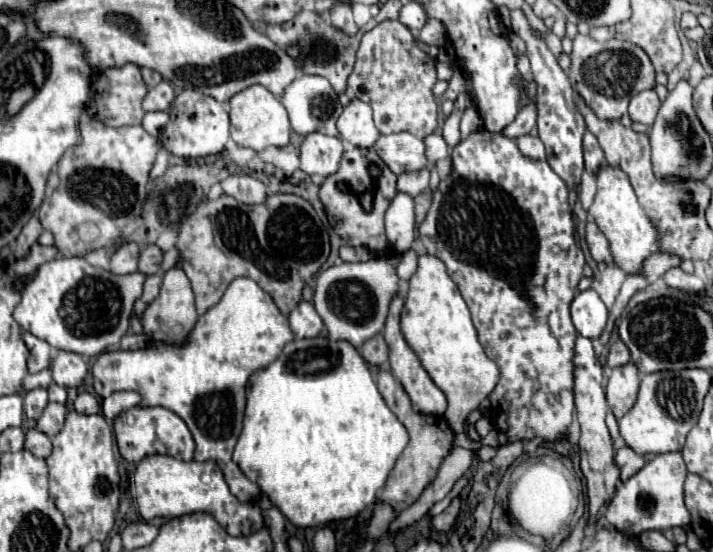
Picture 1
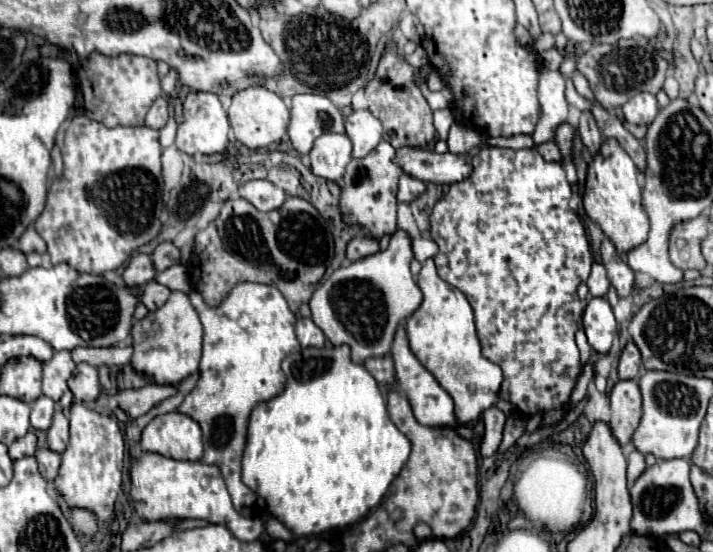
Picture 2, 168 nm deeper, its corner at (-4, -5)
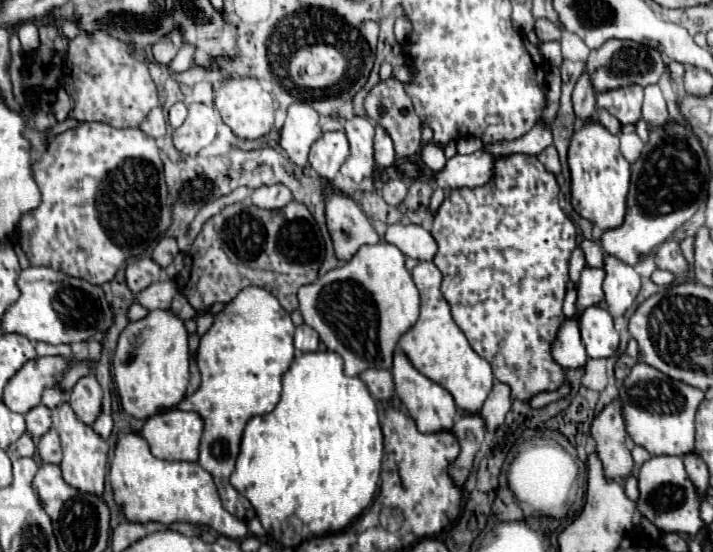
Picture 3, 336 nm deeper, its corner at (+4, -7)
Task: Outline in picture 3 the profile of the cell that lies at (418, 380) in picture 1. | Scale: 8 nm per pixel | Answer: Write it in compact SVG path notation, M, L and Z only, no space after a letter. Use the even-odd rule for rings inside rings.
M396 349L396 353L394 353L392 377L394 377L394 383L396 383L396 395L406 405L410 417L416 421L416 425L422 433L436 433L436 431L452 429L454 417L456 417L456 403L454 403L452 393L448 389L444 389L442 385L430 381L422 373L418 373L400 349Z

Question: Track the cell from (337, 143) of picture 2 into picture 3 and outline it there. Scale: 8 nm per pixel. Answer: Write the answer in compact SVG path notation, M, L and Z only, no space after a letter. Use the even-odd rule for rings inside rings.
M328 131L324 133L310 149L310 167L324 179L334 181L340 167L344 165L348 157L348 139L346 133L340 131Z

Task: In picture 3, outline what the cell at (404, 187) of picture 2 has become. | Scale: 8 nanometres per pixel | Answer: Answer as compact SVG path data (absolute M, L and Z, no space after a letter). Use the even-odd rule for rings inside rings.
M400 177L398 179L390 179L390 181L386 181L382 185L382 197L384 197L384 201L388 205L400 205L404 201L404 197L406 197L406 191L408 191L406 181L400 179Z

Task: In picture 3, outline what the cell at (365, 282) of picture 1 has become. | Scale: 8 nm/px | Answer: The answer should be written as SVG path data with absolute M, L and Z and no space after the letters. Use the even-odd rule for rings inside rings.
M390 243L360 247L360 251L346 265L336 267L314 283L300 287L298 299L304 323L316 329L322 343L344 359L344 373L348 377L358 377L366 369L390 369L396 343L418 321L420 309L420 295L412 275L404 267L404 255Z

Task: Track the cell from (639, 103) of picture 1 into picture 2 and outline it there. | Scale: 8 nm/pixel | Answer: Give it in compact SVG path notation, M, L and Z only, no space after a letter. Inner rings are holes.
M638 93L622 107L622 113L628 123L650 125L658 115L658 101L652 93Z

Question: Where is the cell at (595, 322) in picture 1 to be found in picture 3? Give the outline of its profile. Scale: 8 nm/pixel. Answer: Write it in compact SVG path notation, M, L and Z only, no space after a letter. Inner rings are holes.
M594 305L584 311L580 317L580 331L588 357L612 357L620 345L612 315L602 307Z

